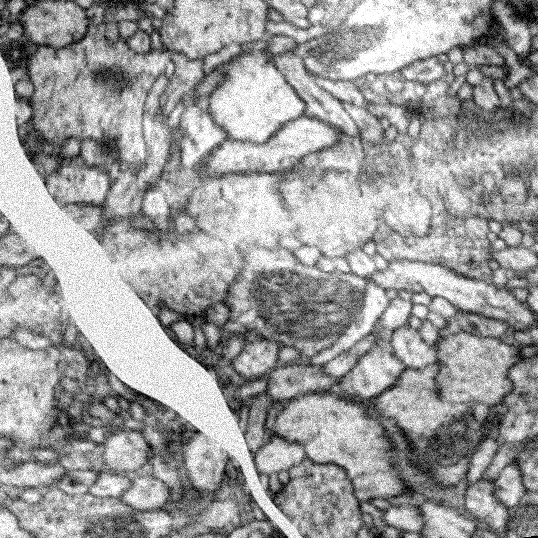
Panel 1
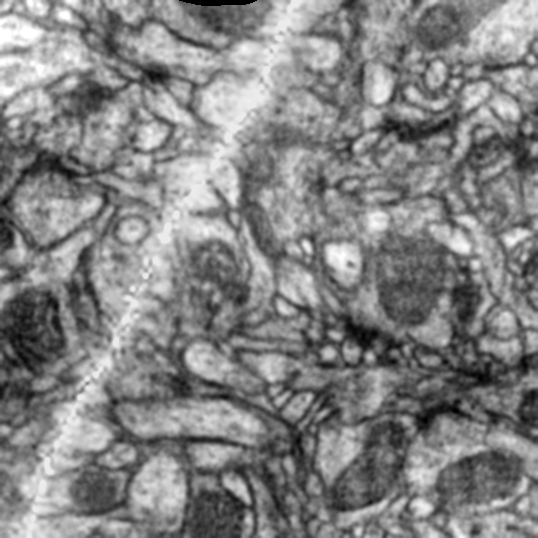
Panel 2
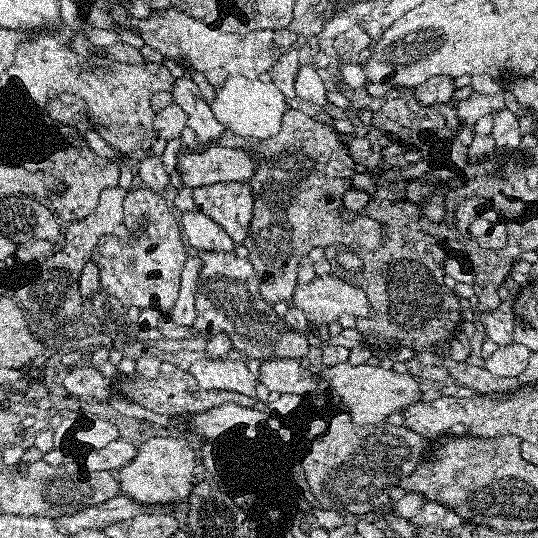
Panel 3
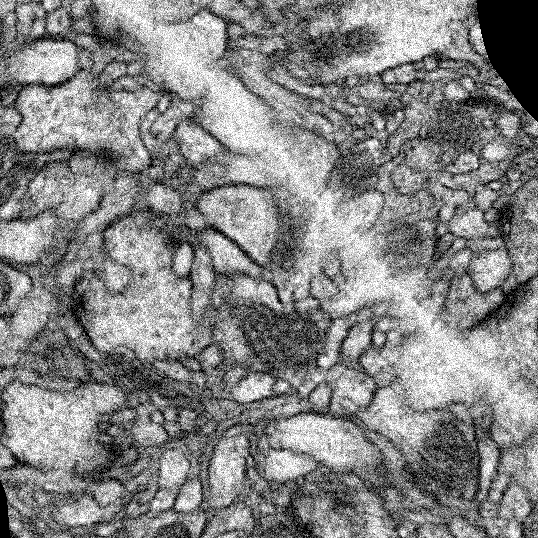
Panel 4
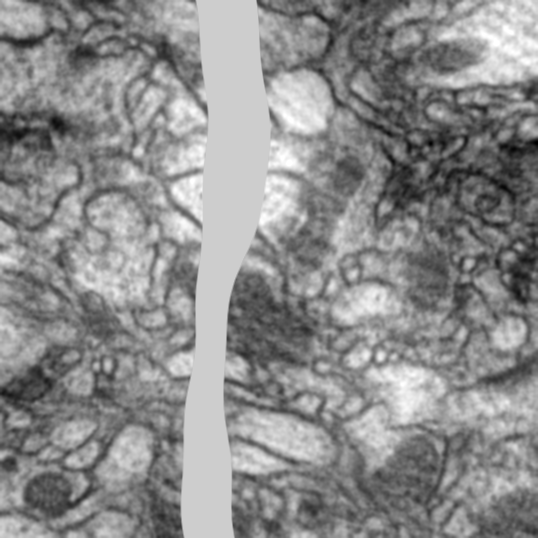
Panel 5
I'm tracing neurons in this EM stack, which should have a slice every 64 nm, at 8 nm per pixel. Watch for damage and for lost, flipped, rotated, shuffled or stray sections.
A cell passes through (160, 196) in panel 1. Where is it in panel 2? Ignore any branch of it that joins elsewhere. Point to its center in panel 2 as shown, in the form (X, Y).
(135, 165)

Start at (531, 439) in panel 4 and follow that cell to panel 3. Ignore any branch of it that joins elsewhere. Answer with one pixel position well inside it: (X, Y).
(483, 476)

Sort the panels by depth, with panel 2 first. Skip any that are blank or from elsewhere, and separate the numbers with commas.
2, 3, 5, 4, 1

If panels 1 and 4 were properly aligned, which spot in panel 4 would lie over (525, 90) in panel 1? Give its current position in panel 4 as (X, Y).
(493, 84)

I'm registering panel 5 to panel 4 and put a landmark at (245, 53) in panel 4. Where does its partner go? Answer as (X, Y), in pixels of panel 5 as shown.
(339, 61)

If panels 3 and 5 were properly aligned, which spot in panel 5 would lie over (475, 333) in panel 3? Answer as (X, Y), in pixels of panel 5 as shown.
(477, 308)

